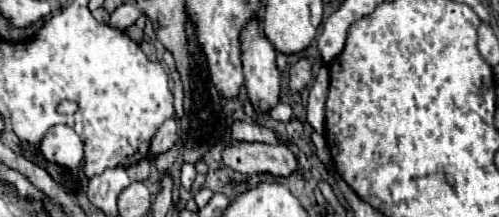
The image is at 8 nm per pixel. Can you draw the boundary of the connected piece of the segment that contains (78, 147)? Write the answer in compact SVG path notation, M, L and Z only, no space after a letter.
M54 126L44 136L40 150L48 162L64 168L76 168L84 156L82 140L70 126Z

